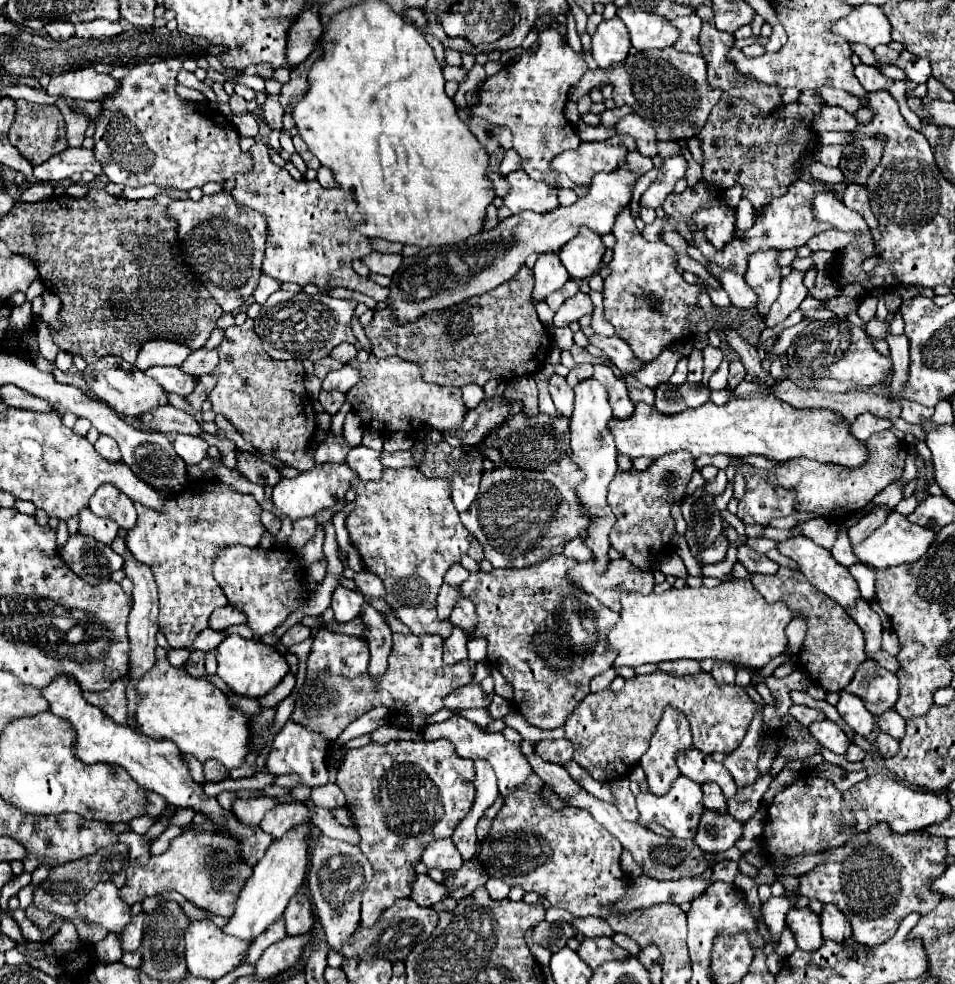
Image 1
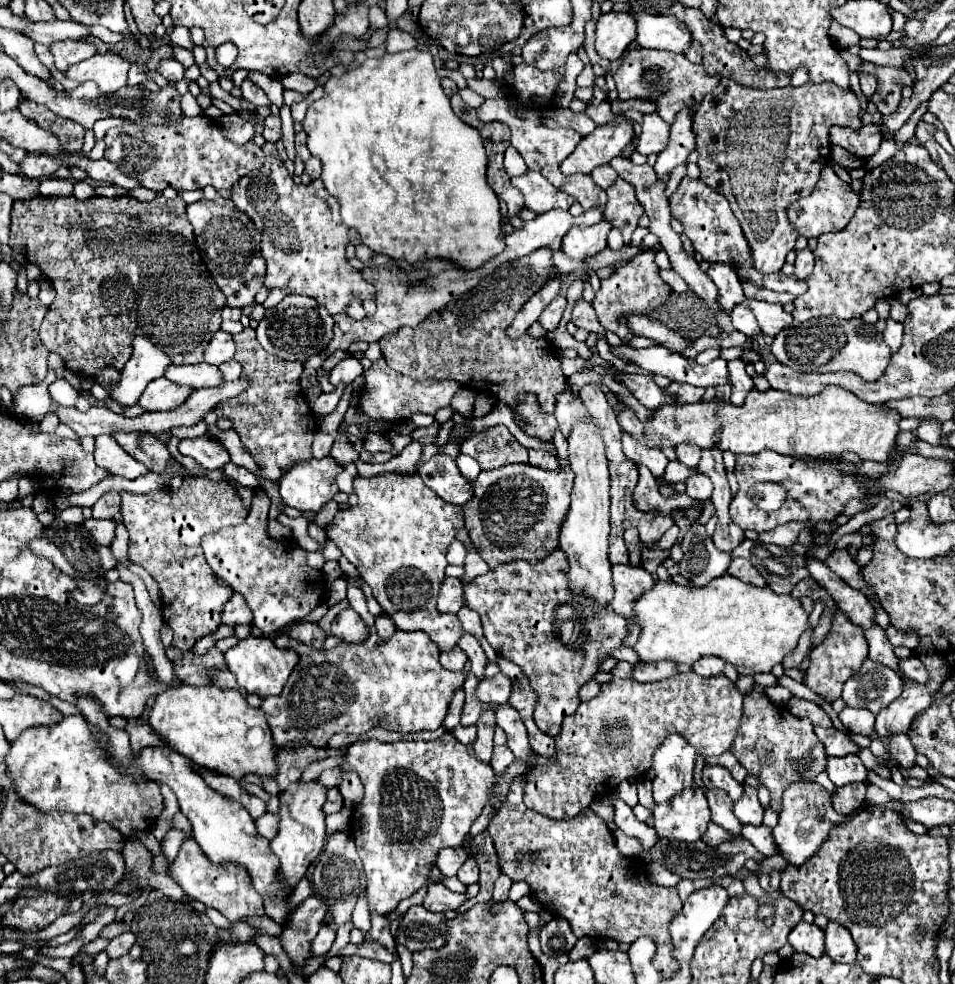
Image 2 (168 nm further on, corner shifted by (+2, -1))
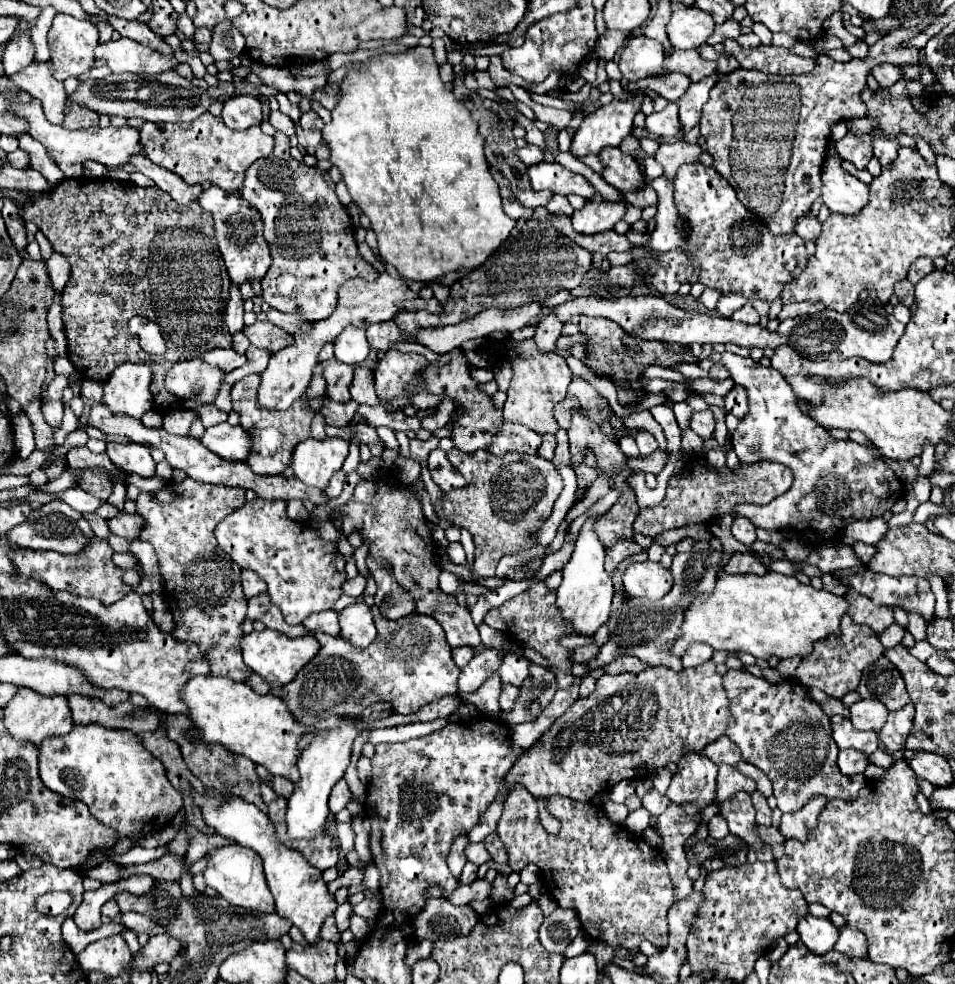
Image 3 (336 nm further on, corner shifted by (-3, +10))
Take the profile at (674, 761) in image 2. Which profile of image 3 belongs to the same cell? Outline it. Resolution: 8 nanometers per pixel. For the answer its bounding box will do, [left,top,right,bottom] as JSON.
[666,752,718,806]

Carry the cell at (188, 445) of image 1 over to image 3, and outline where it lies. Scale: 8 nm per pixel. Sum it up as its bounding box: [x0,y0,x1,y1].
[198,422,250,460]

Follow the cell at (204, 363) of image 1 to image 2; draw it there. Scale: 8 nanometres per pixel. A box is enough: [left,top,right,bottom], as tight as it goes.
[205,329,235,365]

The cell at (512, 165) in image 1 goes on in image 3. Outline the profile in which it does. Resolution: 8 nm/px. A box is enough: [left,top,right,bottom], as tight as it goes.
[516,146,542,166]

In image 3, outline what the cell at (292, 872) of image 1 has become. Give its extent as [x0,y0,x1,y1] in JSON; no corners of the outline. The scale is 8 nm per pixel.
[286,718,358,840]

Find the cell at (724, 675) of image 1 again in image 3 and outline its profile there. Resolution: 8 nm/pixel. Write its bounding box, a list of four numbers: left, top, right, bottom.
[682,644,714,668]

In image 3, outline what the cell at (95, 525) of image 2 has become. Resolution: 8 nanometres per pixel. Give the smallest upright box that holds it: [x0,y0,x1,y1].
[106,512,144,540]

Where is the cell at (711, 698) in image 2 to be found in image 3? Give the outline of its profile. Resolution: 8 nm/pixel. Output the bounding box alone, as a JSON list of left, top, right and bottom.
[506,660,732,802]

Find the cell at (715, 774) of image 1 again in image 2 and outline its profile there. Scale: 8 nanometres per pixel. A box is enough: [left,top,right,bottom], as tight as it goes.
[703,767,743,801]

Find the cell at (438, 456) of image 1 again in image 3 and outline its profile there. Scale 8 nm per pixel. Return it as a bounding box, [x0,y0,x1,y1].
[428,448,466,492]

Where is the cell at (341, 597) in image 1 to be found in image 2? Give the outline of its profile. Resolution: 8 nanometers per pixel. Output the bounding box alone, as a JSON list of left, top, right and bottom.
[331,607,367,643]

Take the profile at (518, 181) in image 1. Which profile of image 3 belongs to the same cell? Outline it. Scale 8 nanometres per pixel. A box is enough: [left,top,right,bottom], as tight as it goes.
[528,162,594,200]

